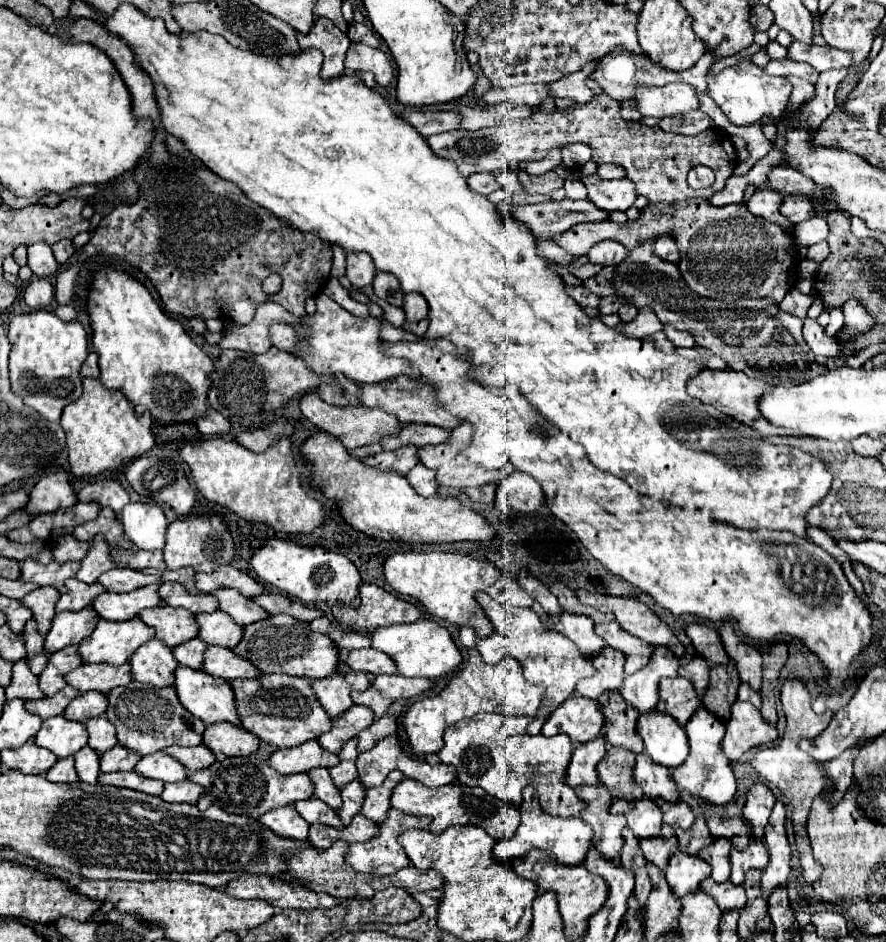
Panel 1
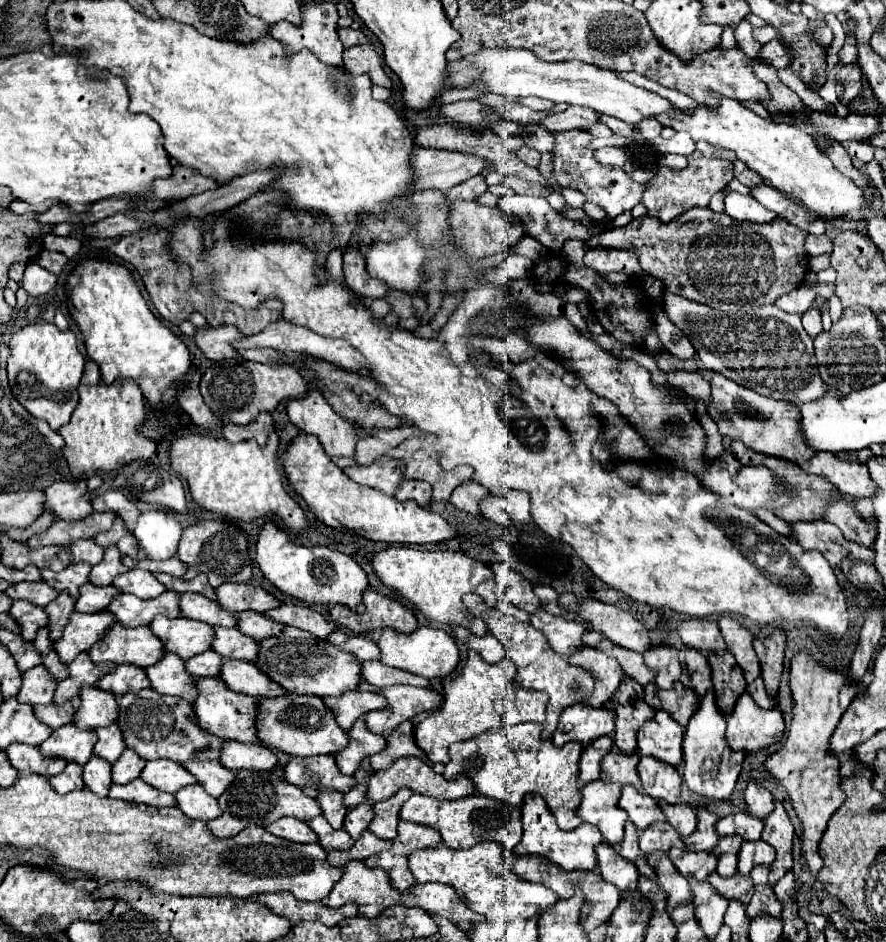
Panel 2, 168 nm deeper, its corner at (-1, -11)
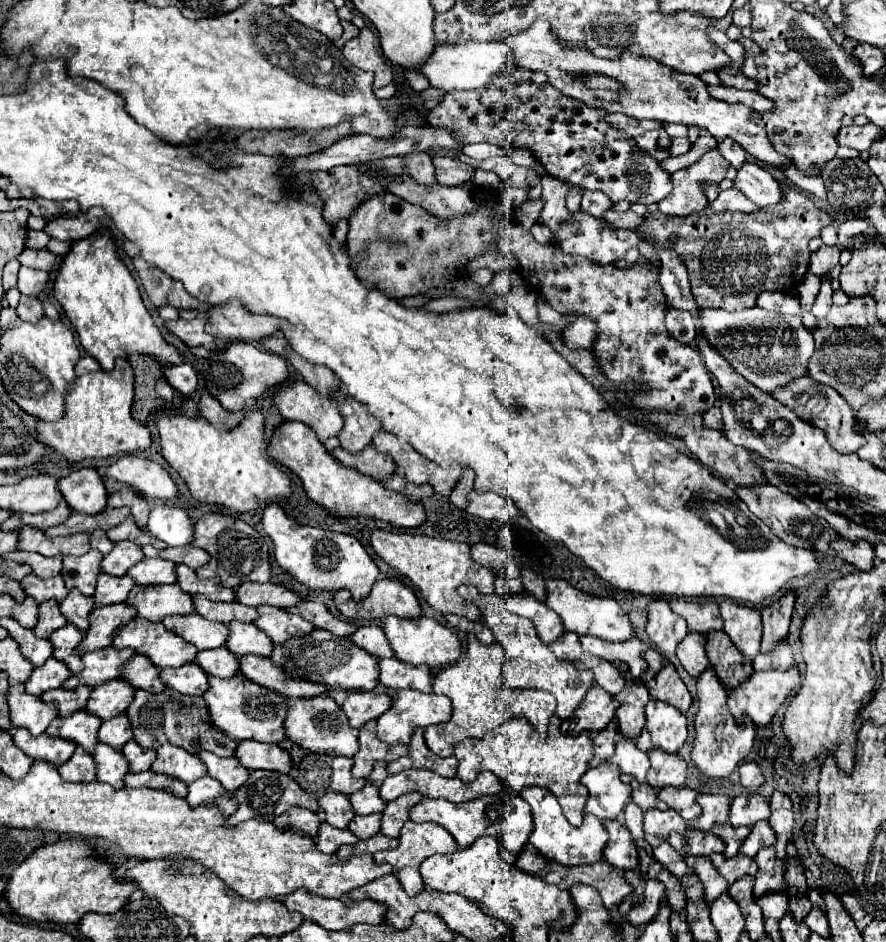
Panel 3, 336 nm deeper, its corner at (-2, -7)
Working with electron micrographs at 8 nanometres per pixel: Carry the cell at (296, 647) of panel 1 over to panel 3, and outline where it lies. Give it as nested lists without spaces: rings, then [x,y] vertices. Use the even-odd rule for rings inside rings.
[[[315,629],[301,639],[289,639],[285,645],[275,645],[271,659],[293,677],[347,691],[371,691],[379,683],[379,657],[363,651],[349,637],[337,637],[331,631]]]

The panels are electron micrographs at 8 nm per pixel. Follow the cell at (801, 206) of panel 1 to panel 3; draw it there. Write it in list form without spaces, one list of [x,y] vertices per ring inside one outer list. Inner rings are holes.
[[[745,161],[741,169],[737,169],[733,185],[741,189],[757,207],[773,207],[783,199],[775,177],[755,161]]]

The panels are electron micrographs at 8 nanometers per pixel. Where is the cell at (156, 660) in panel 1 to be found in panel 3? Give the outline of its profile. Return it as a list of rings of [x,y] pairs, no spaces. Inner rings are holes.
[[[181,665],[177,669],[161,669],[161,679],[181,695],[203,695],[209,689],[207,673],[197,665]]]

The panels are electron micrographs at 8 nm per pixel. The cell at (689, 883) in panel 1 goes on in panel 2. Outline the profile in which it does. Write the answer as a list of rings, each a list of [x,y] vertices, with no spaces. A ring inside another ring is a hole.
[[[672,847],[672,851],[668,851],[668,855],[670,855],[670,861],[674,863],[674,867],[684,877],[694,877],[696,881],[706,881],[706,877],[716,871],[716,857],[708,851],[692,853],[692,851]]]

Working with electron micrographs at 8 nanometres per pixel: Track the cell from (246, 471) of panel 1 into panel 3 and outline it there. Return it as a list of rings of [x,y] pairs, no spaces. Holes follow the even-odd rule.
[[[247,411],[243,421],[231,431],[219,431],[203,417],[185,415],[159,415],[157,429],[161,437],[161,455],[201,503],[223,505],[243,513],[291,495],[287,473],[267,459],[263,415],[259,411]]]

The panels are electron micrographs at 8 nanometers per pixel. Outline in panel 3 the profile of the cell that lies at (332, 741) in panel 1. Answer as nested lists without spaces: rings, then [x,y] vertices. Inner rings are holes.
[[[369,721],[367,725],[363,725],[359,729],[359,751],[357,755],[353,757],[355,765],[351,769],[351,773],[355,777],[367,777],[373,769],[373,765],[377,761],[385,761],[385,763],[391,763],[399,757],[405,757],[409,755],[409,747],[407,745],[385,745],[381,743],[381,739],[377,737],[377,723],[375,721]]]

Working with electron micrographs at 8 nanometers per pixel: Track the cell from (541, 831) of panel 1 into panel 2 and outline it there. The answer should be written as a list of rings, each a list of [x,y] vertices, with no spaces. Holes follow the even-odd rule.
[[[526,795],[522,803],[522,827],[524,837],[520,845],[514,849],[516,855],[542,855],[562,867],[564,871],[592,871],[596,867],[596,845],[602,843],[600,831],[592,827],[590,823],[582,823],[580,827],[572,831],[560,831],[556,827],[556,819],[552,811],[548,811],[548,805],[538,795]]]

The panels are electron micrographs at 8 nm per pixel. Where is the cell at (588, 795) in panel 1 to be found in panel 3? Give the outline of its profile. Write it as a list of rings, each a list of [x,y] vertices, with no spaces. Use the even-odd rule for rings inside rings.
[[[607,761],[591,767],[581,783],[589,789],[585,811],[599,819],[617,819],[631,799],[631,785],[623,783],[619,767],[611,767]]]

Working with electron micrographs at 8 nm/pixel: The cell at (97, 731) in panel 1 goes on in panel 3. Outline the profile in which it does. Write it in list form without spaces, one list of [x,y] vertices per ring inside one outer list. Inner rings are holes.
[[[117,715],[109,721],[103,721],[103,725],[99,729],[99,741],[119,747],[119,749],[123,749],[123,745],[131,737],[133,737],[133,731],[131,731],[131,723],[129,723],[127,715]]]

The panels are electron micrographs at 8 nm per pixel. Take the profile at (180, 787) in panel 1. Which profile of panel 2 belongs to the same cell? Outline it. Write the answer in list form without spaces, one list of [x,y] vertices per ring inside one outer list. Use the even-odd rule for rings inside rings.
[[[198,783],[182,787],[176,793],[178,809],[188,817],[188,819],[200,819],[200,821],[210,821],[220,815],[220,807],[214,797],[210,797]]]

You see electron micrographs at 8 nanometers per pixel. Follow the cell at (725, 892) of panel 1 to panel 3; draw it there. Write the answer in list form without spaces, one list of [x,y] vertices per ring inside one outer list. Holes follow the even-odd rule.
[[[713,853],[711,855],[711,861],[713,865],[717,867],[717,871],[729,881],[729,883],[735,883],[737,879],[745,877],[745,875],[755,875],[757,873],[757,865],[751,857],[745,857],[743,853],[737,853],[735,857],[727,859],[725,855],[721,853]]]

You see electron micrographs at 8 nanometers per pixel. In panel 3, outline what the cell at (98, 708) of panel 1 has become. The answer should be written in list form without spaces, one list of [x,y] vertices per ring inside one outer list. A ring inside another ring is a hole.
[[[113,679],[91,691],[91,697],[87,701],[87,711],[103,721],[117,717],[127,711],[129,703],[133,701],[133,695],[135,687],[131,683],[127,683],[125,679]]]

